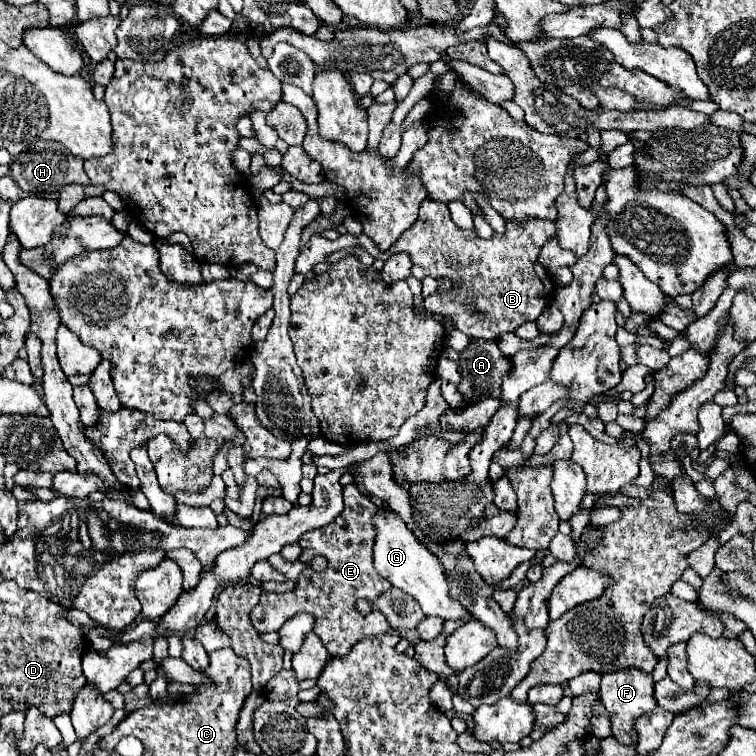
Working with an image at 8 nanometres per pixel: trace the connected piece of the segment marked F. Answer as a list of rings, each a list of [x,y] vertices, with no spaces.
[[[621,669],[621,671],[613,671],[613,673],[603,675],[599,695],[601,695],[601,703],[605,705],[605,709],[609,713],[613,737],[619,743],[633,745],[635,743],[635,731],[633,731],[635,719],[649,713],[651,709],[655,709],[657,703],[653,699],[653,685],[655,685],[655,681],[651,679],[651,675],[645,675],[639,669]]]

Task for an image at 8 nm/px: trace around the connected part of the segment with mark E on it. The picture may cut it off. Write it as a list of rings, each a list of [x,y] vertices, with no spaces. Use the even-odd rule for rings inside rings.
[[[353,483],[343,487],[343,499],[345,499],[345,509],[343,513],[339,513],[335,521],[331,521],[325,527],[313,529],[311,533],[303,533],[303,537],[297,541],[303,547],[303,553],[299,555],[301,563],[313,559],[315,555],[323,555],[329,559],[329,567],[323,573],[315,573],[313,569],[305,567],[293,591],[261,593],[259,605],[251,611],[251,623],[259,633],[279,631],[283,623],[295,617],[297,613],[311,613],[315,617],[313,633],[321,637],[331,657],[349,653],[349,649],[359,639],[371,635],[373,631],[391,631],[389,621],[379,611],[371,611],[369,615],[359,615],[355,611],[357,599],[375,601],[383,591],[391,587],[389,581],[383,579],[373,567],[373,543],[375,543],[373,517],[379,509]]]

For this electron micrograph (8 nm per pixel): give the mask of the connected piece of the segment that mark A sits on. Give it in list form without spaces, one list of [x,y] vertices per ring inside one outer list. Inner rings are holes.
[[[471,339],[469,347],[461,351],[459,369],[461,381],[457,383],[457,391],[463,395],[461,407],[469,407],[479,403],[493,387],[501,387],[503,377],[511,371],[511,361],[501,353],[497,341]]]

